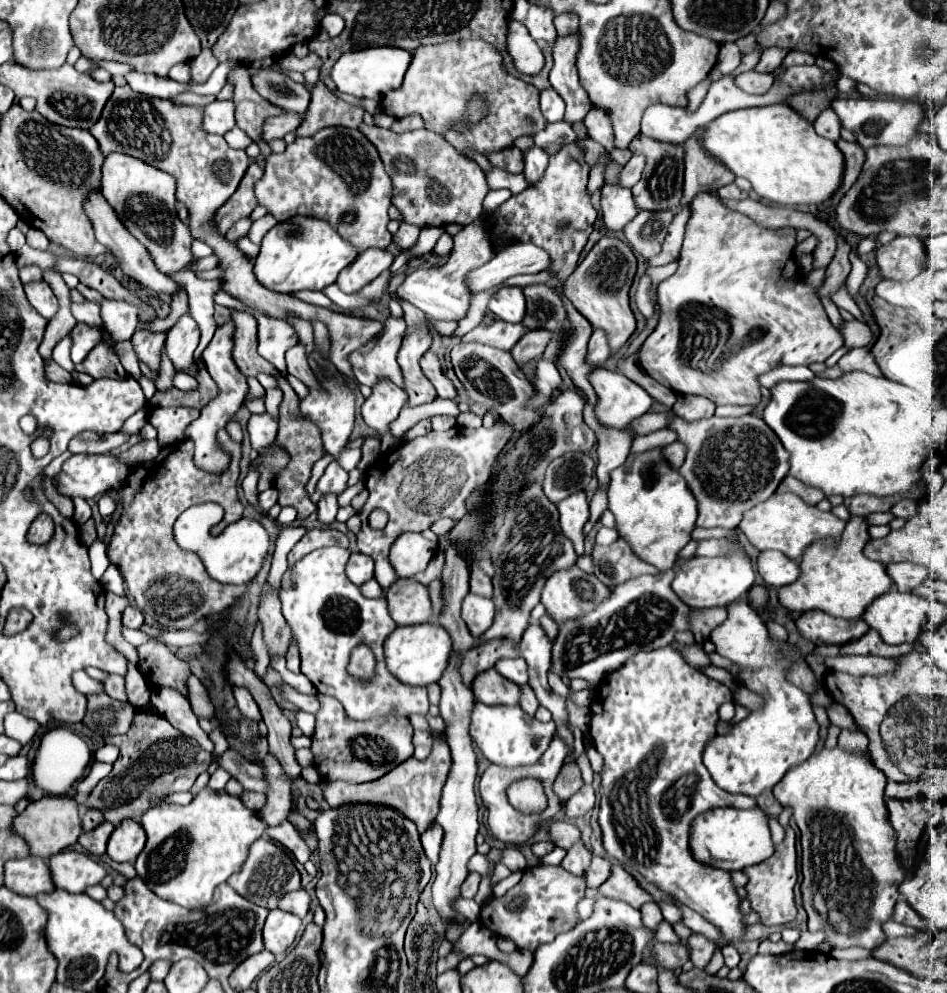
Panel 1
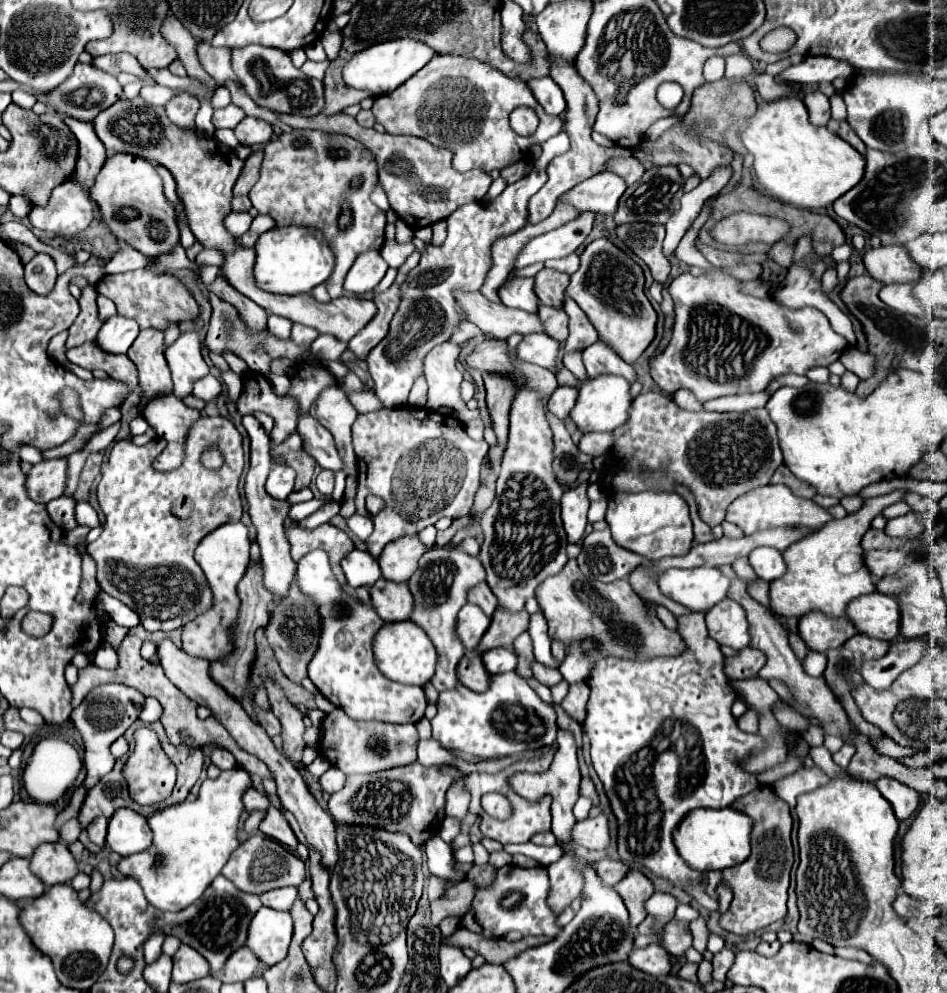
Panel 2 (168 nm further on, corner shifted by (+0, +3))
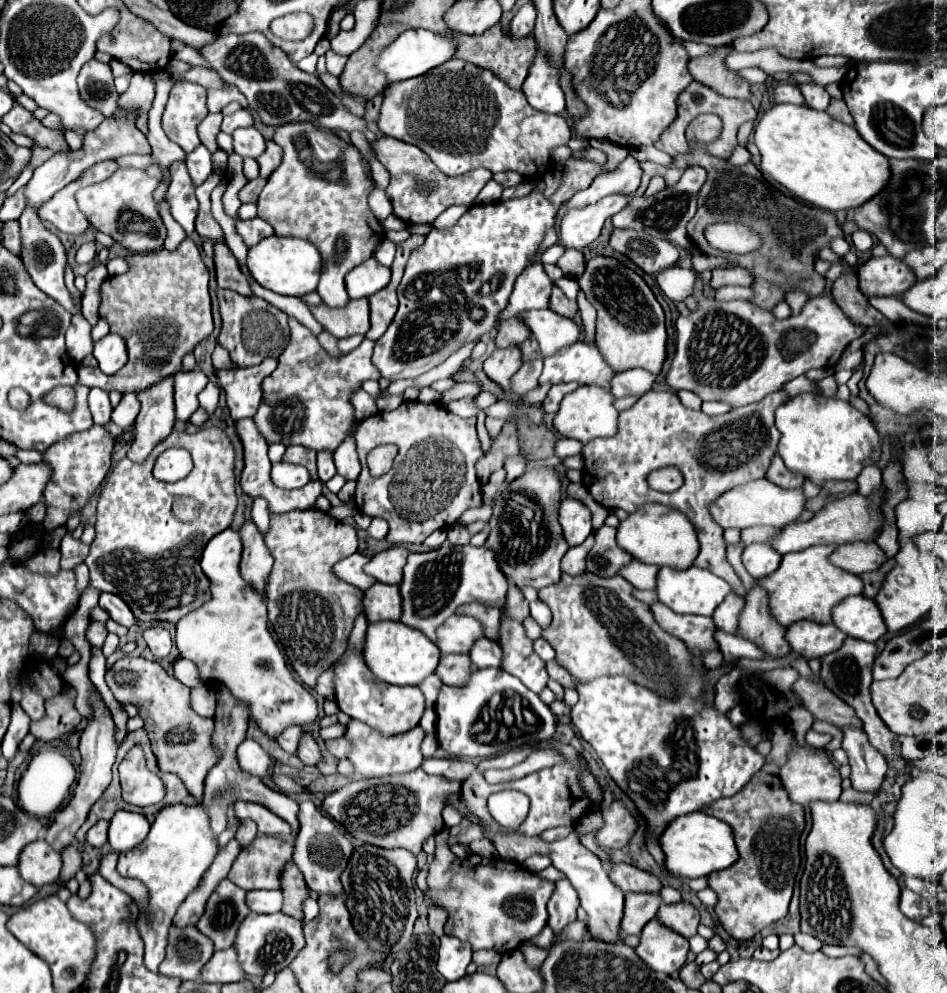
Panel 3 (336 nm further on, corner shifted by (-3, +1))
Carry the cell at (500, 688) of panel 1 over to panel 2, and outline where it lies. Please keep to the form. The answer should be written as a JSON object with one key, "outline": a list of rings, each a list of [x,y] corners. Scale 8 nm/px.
{"outline":[[[467,652],[459,662],[457,676],[463,686],[473,692],[485,692],[491,686],[491,674],[485,670],[481,656],[477,652]]]}

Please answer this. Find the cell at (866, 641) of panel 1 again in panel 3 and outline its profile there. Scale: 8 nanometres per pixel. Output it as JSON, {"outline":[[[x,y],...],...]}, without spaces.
{"outline":[[[846,638],[844,644],[822,658],[822,670],[820,670],[820,680],[826,684],[826,688],[830,692],[834,692],[836,696],[840,696],[840,700],[844,700],[846,704],[850,704],[856,712],[856,716],[862,720],[862,728],[868,734],[868,740],[872,742],[872,746],[882,752],[882,756],[896,768],[900,770],[904,766],[904,758],[898,754],[898,750],[892,746],[896,734],[892,734],[886,724],[882,722],[882,718],[878,716],[876,708],[872,706],[870,700],[870,684],[872,684],[872,664],[876,658],[876,646],[872,642],[864,642],[858,638]]]}

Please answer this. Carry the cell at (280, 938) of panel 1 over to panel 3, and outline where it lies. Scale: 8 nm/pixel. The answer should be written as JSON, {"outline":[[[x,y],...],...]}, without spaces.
{"outline":[[[250,912],[236,934],[236,944],[234,950],[238,954],[240,966],[248,976],[264,976],[266,972],[278,974],[284,970],[296,954],[304,948],[304,932],[302,932],[302,922],[294,920],[292,916],[286,916],[282,912],[276,914],[254,914]]]}

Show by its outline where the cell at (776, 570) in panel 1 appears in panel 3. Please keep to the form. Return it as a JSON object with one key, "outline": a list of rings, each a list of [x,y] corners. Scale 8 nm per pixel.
{"outline":[[[750,544],[742,552],[742,564],[752,578],[764,578],[778,570],[782,554],[776,552],[770,544]]]}

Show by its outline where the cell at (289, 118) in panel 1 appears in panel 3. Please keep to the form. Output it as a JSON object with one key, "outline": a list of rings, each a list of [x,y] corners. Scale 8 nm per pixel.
{"outline":[[[238,128],[232,136],[234,136],[234,152],[240,156],[258,158],[266,150],[264,136],[256,128]]]}

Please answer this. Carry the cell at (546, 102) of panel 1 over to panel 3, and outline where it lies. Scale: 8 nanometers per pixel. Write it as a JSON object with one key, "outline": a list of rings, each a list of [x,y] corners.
{"outline":[[[536,48],[536,60],[528,70],[528,76],[522,84],[522,92],[528,98],[528,104],[540,112],[564,114],[566,102],[560,88],[560,72],[548,64],[548,56]]]}

